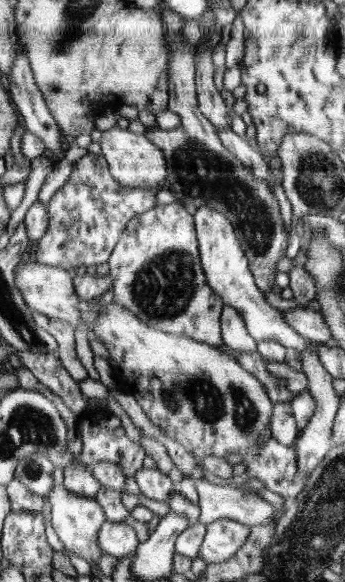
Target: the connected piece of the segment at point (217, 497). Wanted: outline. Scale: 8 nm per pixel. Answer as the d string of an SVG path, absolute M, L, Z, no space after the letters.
M194 479L193 484L195 484L195 488L199 494L197 507L200 515L198 520L204 525L220 519L236 520L240 524L245 524L248 527L278 522L278 520L275 520L275 512L277 509L262 499L259 494L250 491L241 491L238 487L234 486L215 485L197 479Z

